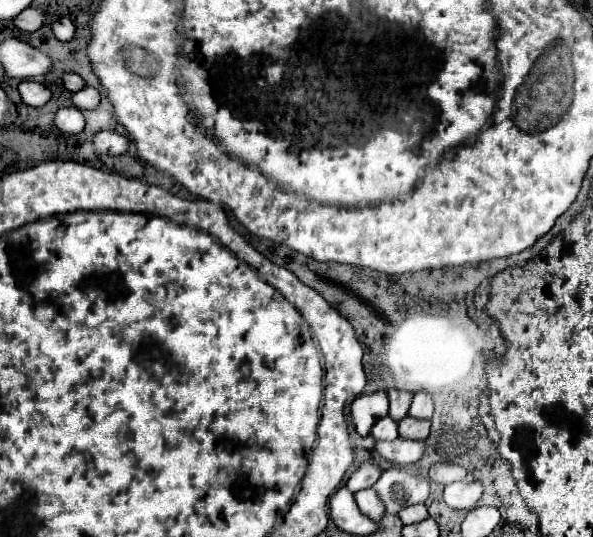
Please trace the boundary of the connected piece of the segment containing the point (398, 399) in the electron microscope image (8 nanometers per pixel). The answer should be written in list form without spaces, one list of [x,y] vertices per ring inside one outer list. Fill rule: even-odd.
[[[389,389],[389,391],[387,391],[387,397],[389,397],[389,417],[399,423],[399,421],[407,415],[413,395],[411,395],[411,393],[405,393],[405,391]]]

